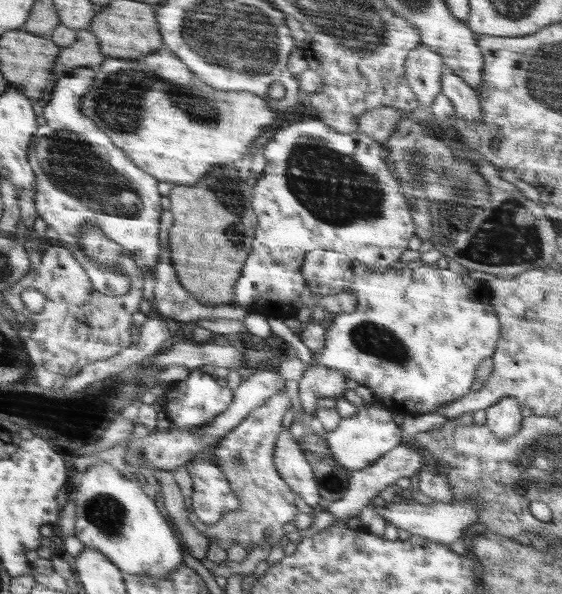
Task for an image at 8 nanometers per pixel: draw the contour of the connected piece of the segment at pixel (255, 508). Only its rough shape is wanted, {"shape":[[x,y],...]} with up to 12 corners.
{"shape":[[273,394],[213,447],[235,521],[201,525],[187,465],[173,471],[189,522],[226,551],[285,542],[295,493],[273,462],[292,406]]}

